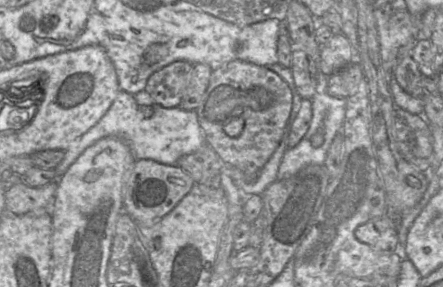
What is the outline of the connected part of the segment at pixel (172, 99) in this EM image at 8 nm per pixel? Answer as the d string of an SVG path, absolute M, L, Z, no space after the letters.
M175 61L154 72L148 79L145 90L154 101L165 107L178 107L188 86L193 64Z

